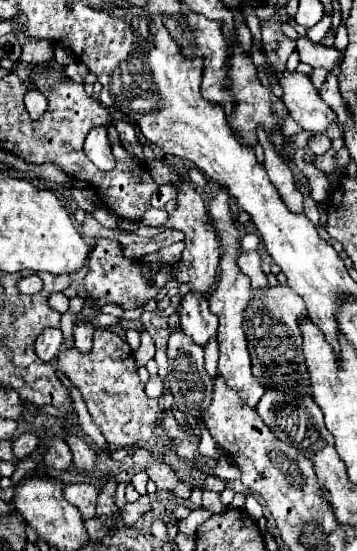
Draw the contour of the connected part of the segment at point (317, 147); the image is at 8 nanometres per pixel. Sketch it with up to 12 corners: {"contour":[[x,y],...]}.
{"contour":[[312,137],[308,147],[314,155],[323,155],[332,146],[328,137]]}

